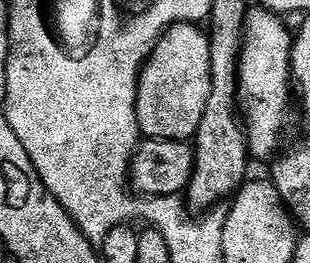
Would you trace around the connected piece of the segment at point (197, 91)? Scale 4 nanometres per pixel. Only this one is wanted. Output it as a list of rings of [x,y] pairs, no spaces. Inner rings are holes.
[[[200,23],[172,24],[161,33],[151,55],[145,59],[141,77],[137,79],[137,126],[142,137],[151,140],[192,141],[207,111],[207,98],[211,98],[211,46],[209,33]]]

